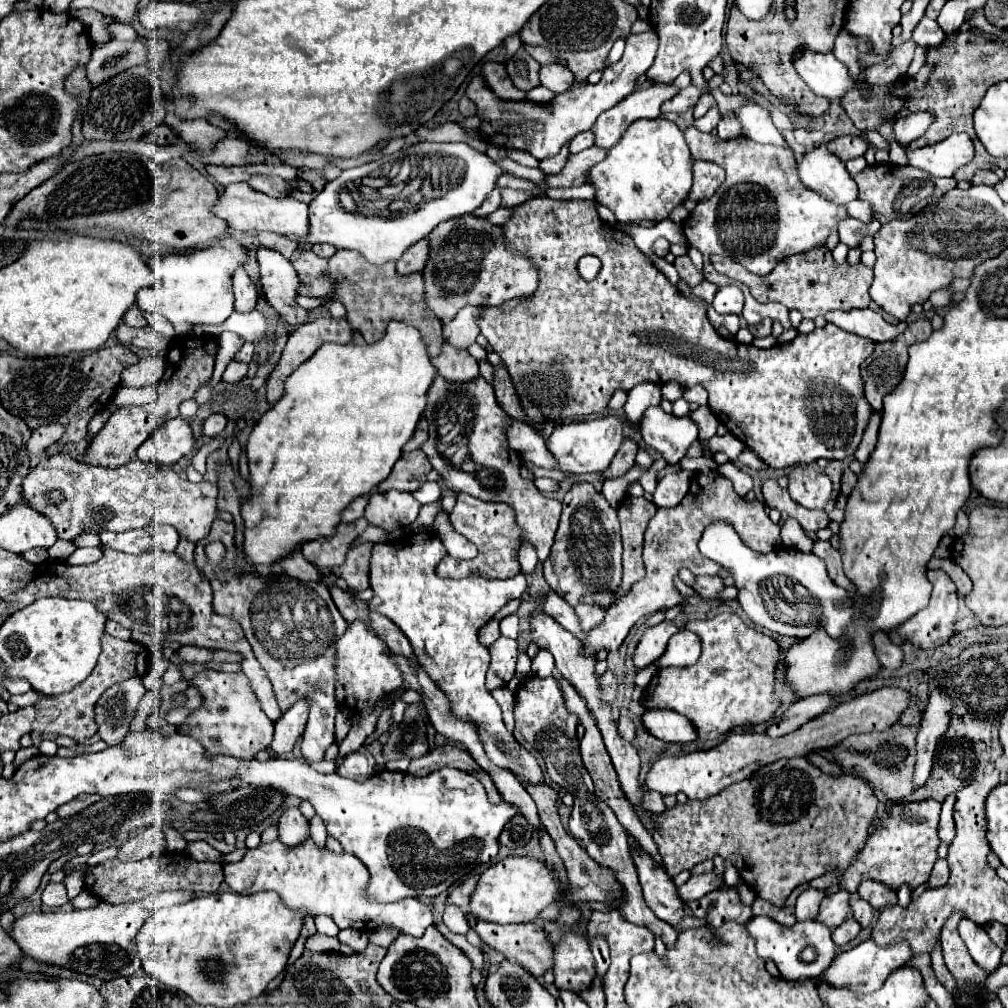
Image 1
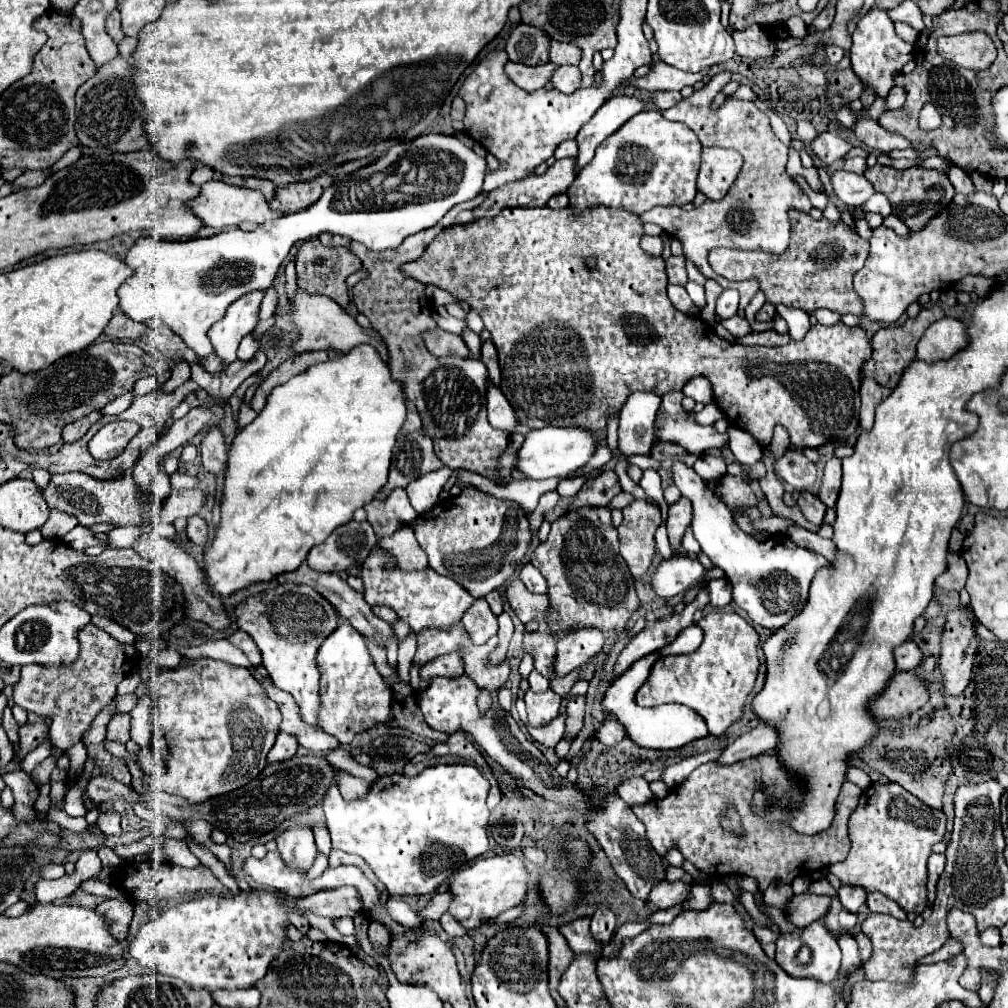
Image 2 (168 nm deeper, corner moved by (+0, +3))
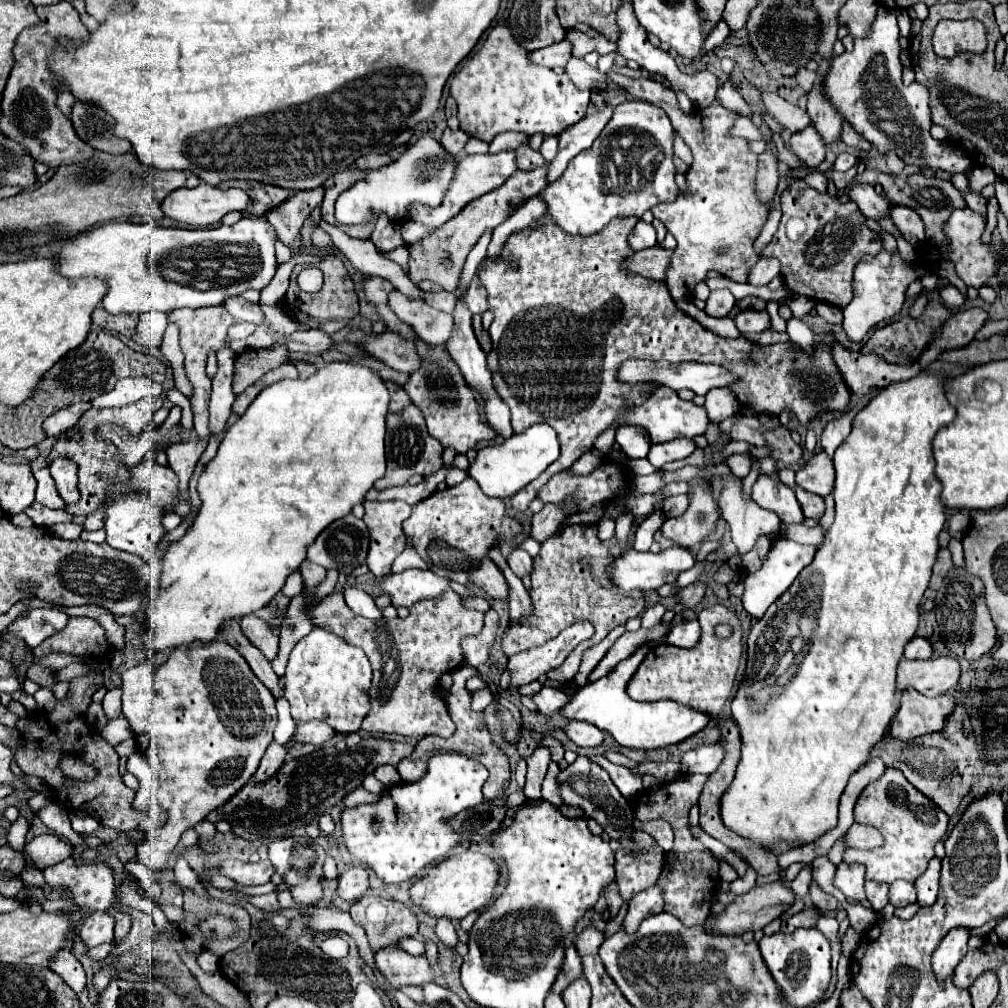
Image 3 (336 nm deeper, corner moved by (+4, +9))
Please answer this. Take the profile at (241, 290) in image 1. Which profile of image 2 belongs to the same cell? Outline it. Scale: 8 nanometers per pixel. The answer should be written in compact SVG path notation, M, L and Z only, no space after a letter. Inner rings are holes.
M261 290L243 294L227 308L225 316L209 328L207 336L215 352L225 358L225 364L231 364L235 360L235 350L241 338L257 326L257 312L263 297L264 292Z

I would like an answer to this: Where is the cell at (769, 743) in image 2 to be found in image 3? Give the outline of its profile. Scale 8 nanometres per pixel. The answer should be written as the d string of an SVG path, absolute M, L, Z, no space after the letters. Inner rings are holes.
M707 744L695 750L689 750L681 758L683 774L713 774L721 764L721 744Z

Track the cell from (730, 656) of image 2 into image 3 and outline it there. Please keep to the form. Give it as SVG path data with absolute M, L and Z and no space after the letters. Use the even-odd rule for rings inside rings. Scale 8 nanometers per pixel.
M717 604L699 612L699 624L703 628L701 640L691 650L679 650L669 644L659 644L651 648L627 684L627 694L639 702L655 702L655 700L675 700L693 710L701 710L705 714L717 716L723 710L723 704L731 698L735 674L739 668L739 658L743 652L741 646L741 624L737 614L729 608ZM717 624L731 624L733 636L719 640L713 632Z

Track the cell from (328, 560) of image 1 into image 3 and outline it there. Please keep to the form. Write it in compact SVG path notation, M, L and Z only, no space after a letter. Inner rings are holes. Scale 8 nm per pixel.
M353 514L329 524L309 546L307 558L327 570L335 568L341 574L351 574L367 558L369 532L363 520Z

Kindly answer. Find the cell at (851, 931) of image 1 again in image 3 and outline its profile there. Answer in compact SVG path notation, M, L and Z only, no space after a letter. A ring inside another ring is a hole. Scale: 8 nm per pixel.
M811 882L811 888L809 888L809 898L811 902L815 904L817 910L821 910L823 914L833 914L837 908L839 908L839 900L827 892L823 892L815 882Z

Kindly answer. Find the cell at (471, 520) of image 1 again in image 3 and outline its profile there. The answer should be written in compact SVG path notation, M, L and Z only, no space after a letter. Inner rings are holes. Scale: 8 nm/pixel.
M469 476L461 484L433 492L429 498L415 504L403 530L409 544L437 576L459 584L469 584L469 572L473 572L479 558L487 556L489 548L511 542L521 534L519 522L507 516L505 502L483 494L479 484Z

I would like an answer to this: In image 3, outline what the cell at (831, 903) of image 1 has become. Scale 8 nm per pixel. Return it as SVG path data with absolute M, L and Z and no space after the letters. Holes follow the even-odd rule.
M771 882L771 884L763 884L763 886L757 884L747 894L741 894L733 902L729 902L723 912L717 912L717 914L713 912L709 916L709 918L713 918L709 930L715 932L715 934L727 934L727 936L741 936L747 930L753 930L753 932L761 930L771 920L779 918L795 900L797 898L791 892L791 888L785 886L785 884L781 884L781 882Z

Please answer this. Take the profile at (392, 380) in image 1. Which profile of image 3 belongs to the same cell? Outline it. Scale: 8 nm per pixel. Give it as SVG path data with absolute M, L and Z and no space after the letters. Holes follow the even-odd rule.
M331 362L325 364L323 368L319 368L311 378L307 380L281 380L275 382L273 386L267 386L255 400L253 404L247 408L247 412L229 426L229 430L225 432L225 438L217 450L217 456L205 466L199 484L197 484L197 492L201 498L201 508L199 514L193 522L193 526L175 542L171 542L159 558L159 578L153 590L153 596L147 604L147 618L145 618L145 630L143 630L143 644L147 646L149 652L157 654L157 652L171 652L175 648L189 646L197 640L205 642L213 642L219 634L219 628L223 624L229 624L233 620L239 620L247 614L257 612L259 608L267 606L273 596L283 588L285 580L301 566L301 562L307 558L307 546L313 544L313 540L337 518L347 516L351 512L351 508L355 504L363 504L363 498L367 494L367 490L373 486L375 480L379 480L385 474L385 414L387 414L387 404L389 404L389 392L383 384L383 380L379 378L377 372L363 368L363 366L355 366L355 364L347 364L347 362Z

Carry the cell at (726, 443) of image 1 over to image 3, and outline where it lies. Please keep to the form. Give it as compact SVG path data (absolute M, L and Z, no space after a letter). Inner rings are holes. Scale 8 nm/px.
M657 388L657 392L651 392L651 396L647 400L643 400L641 404L631 404L625 408L625 412L621 414L621 418L617 418L617 424L611 424L609 430L601 433L594 443L594 447L603 454L610 454L612 445L615 442L615 432L621 426L641 426L649 432L649 438L653 444L657 442L671 442L677 438L693 438L697 434L705 434L709 418L703 406L695 406L693 402L685 402L677 396L675 390L669 388Z

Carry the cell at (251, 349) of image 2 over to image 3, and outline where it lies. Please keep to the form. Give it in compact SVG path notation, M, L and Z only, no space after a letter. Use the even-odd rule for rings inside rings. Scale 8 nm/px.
M239 322L239 324L233 324L233 326L229 328L229 338L231 338L231 340L243 340L243 338L247 338L249 334L253 334L253 330L255 330L255 324Z

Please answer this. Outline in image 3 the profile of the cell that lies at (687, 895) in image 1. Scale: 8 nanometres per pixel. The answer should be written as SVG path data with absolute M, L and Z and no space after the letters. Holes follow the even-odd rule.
M651 886L643 892L639 892L637 896L633 896L633 900L629 900L629 908L623 920L623 930L633 934L637 932L637 928L641 926L641 922L649 916L655 916L663 912L663 896L661 890L657 886Z

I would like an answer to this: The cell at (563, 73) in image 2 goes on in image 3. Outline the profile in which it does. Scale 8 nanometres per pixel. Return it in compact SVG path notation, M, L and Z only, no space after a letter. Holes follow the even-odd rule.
M571 58L567 68L565 68L565 74L573 80L573 84L579 90L599 90L599 92L605 92L609 88L607 76L603 72L599 72L597 68L589 66L581 58Z

